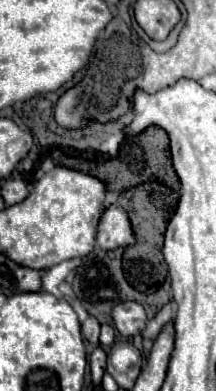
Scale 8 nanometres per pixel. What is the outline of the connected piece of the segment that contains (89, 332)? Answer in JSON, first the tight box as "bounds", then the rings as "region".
{"bounds":[81,316,99,340],"region":[[[89,316],[85,320],[85,324],[81,324],[81,332],[87,340],[99,340],[99,322],[97,322],[97,318]]]}

